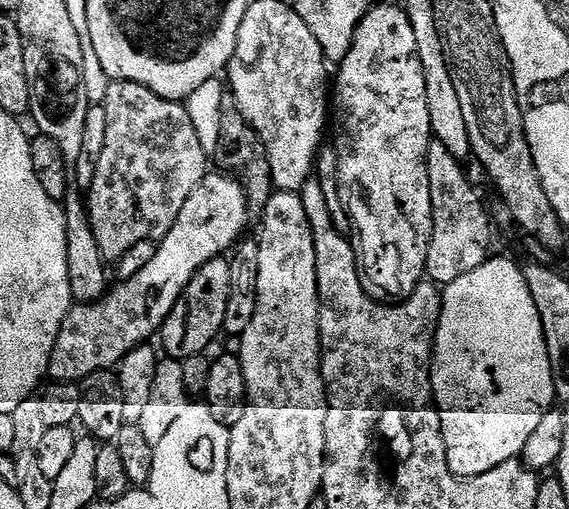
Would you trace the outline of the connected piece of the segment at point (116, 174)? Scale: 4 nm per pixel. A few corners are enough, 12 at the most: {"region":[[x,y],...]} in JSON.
{"region":[[112,81],[101,255],[164,240],[210,157],[187,104]]}

